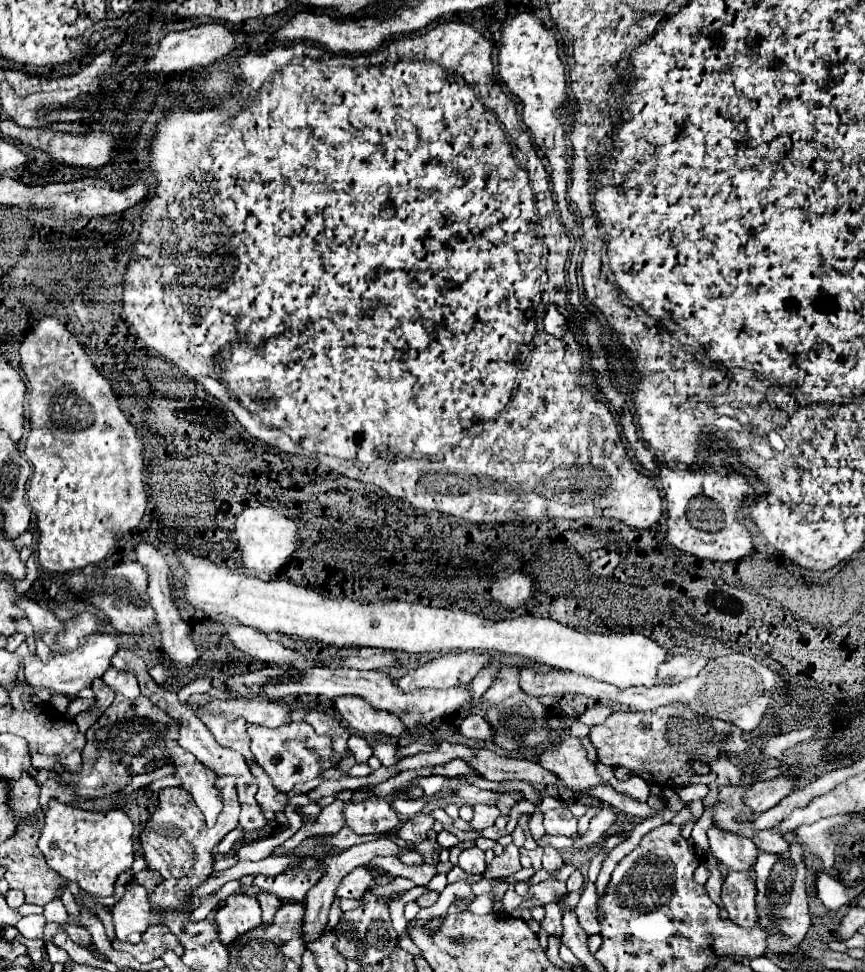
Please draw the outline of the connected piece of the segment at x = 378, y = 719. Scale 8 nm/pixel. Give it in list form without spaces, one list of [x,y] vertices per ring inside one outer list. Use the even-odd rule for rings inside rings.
[[[340,696],[334,700],[334,706],[348,726],[364,738],[372,734],[400,738],[406,734],[406,726],[394,714],[376,710],[358,696]]]

